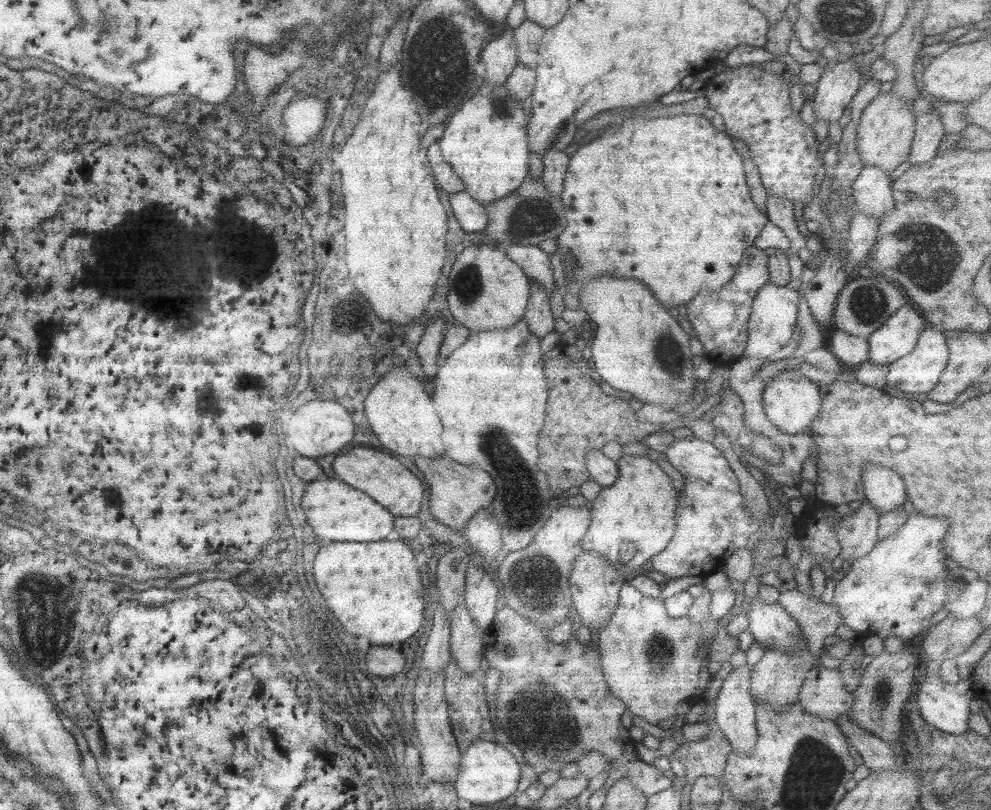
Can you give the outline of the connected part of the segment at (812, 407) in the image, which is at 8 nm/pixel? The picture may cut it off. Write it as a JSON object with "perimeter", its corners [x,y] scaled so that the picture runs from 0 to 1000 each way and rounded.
{"perimeter":[[[804,456],[799,458],[786,458],[783,463],[772,469],[768,493],[770,509],[774,520],[784,532],[794,538],[800,536],[812,536],[817,528],[822,512],[826,512],[826,484],[825,477],[819,473]]]}

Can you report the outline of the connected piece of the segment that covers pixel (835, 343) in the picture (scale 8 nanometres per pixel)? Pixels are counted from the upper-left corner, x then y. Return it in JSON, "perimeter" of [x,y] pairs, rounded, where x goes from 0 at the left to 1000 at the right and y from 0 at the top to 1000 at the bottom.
{"perimeter":[[[844,407],[837,415],[839,437],[854,453],[861,456],[871,447],[876,447],[876,425],[872,416],[859,415]]]}

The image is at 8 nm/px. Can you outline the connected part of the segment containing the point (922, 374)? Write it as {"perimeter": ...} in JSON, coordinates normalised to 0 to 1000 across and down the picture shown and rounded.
{"perimeter":[[[935,402],[925,415],[923,427],[914,440],[907,442],[896,451],[893,464],[893,475],[900,478],[903,483],[915,486],[933,486],[943,478],[957,444],[957,430],[950,407],[943,407]]]}

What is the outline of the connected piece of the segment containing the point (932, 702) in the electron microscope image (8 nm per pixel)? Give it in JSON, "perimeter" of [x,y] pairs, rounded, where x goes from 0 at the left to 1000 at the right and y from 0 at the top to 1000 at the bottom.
{"perimeter":[[[931,828],[926,838],[926,854],[921,854],[925,867],[927,884],[934,894],[956,906],[970,906],[976,901],[976,886],[978,886],[978,865],[982,862],[978,838],[968,838],[965,843],[954,842],[948,835],[935,835]]]}

